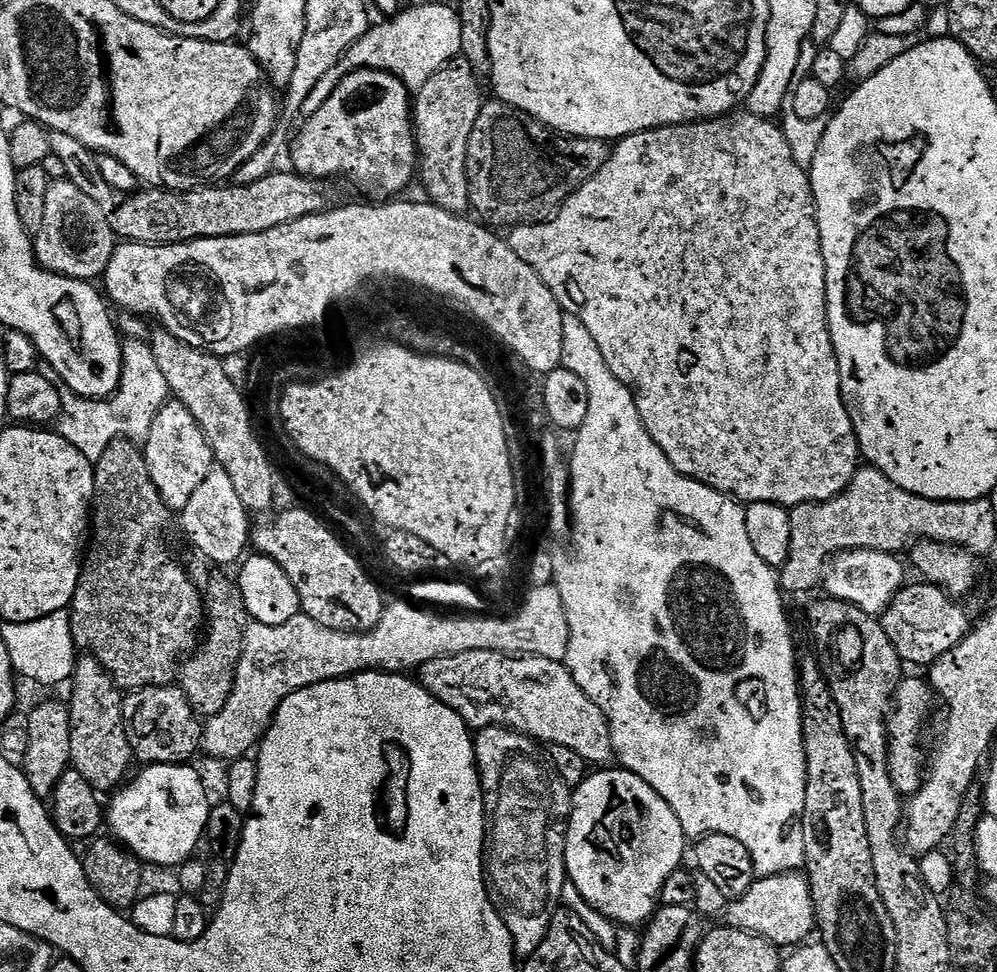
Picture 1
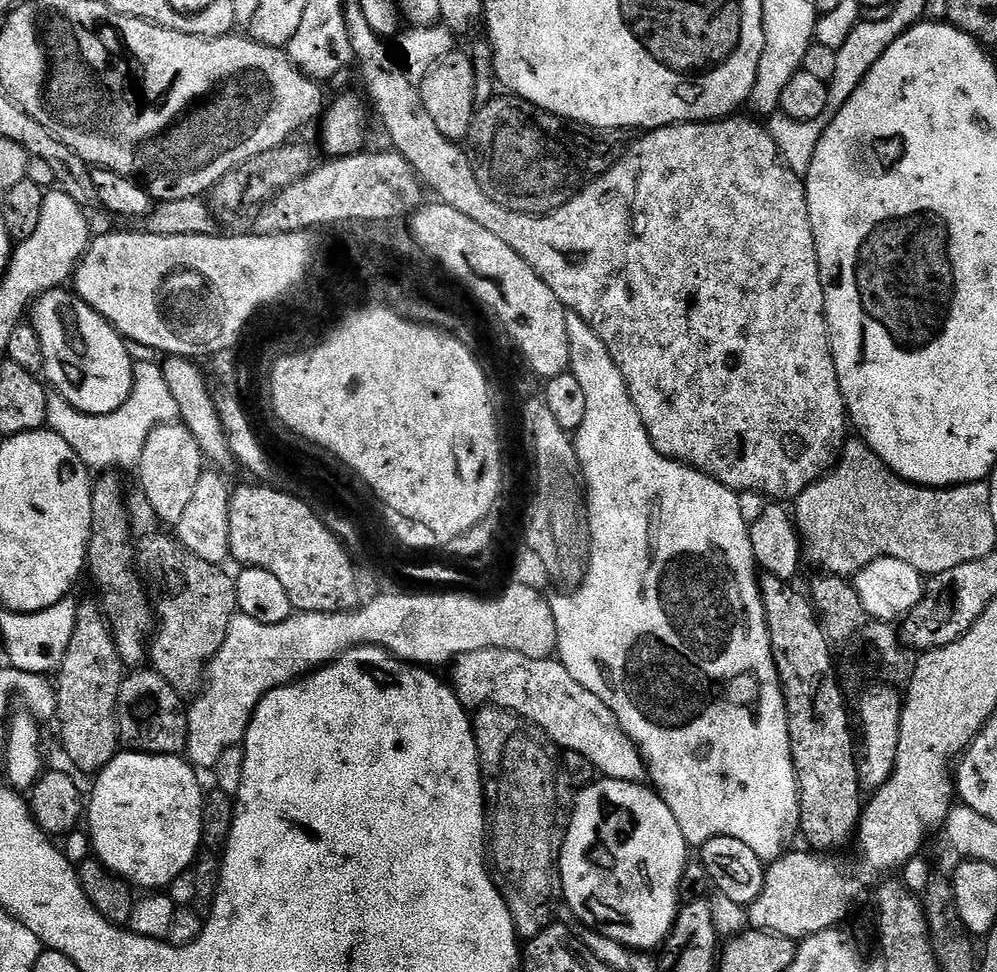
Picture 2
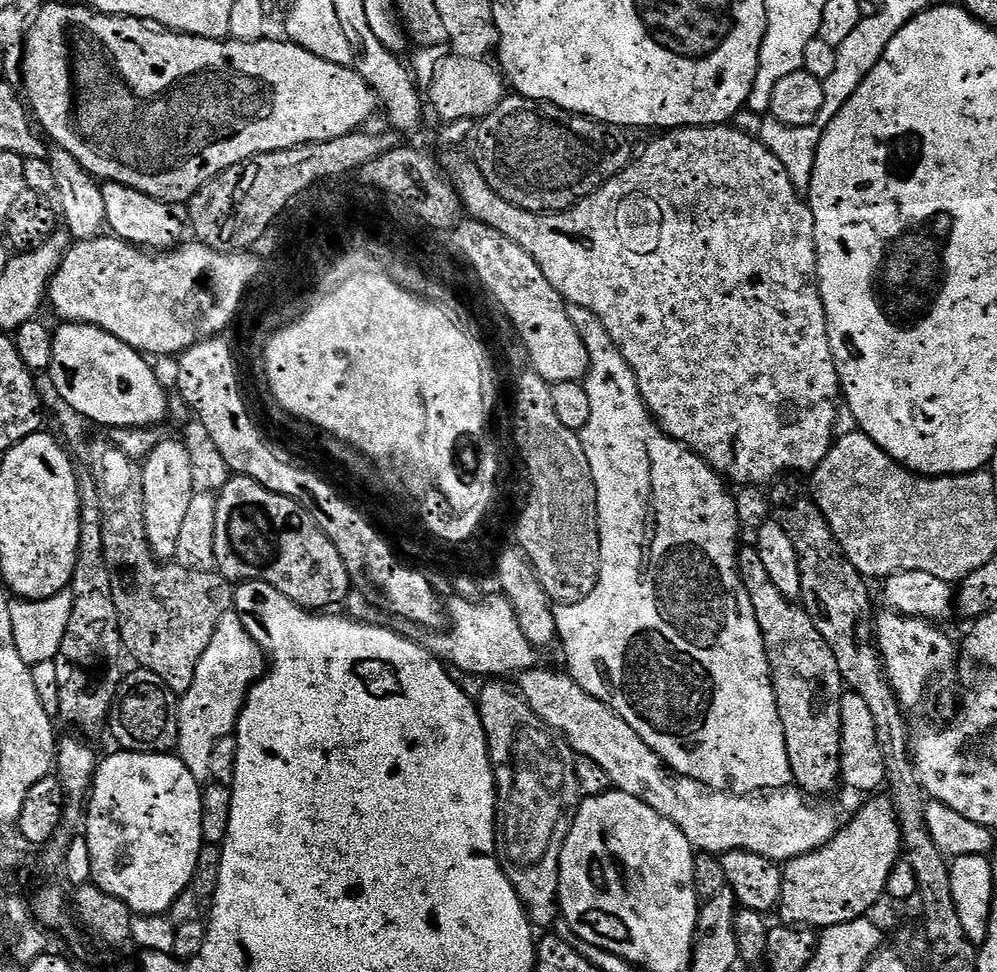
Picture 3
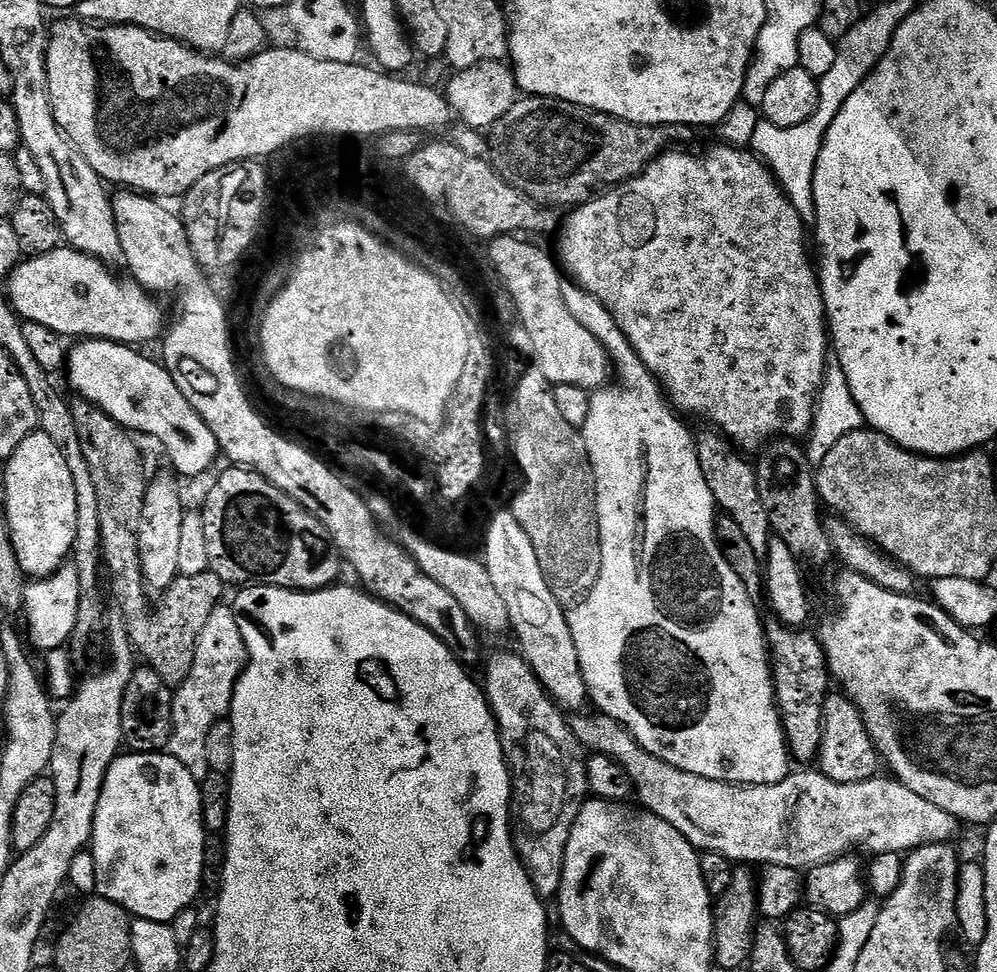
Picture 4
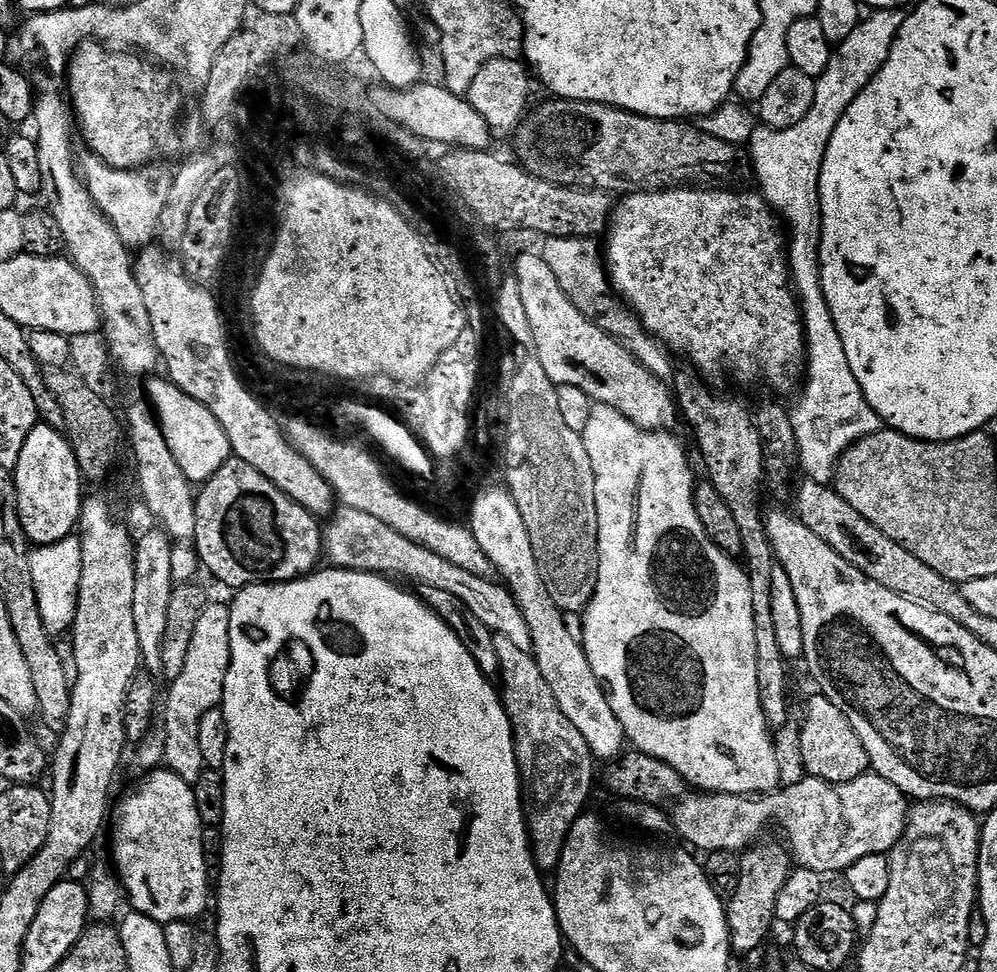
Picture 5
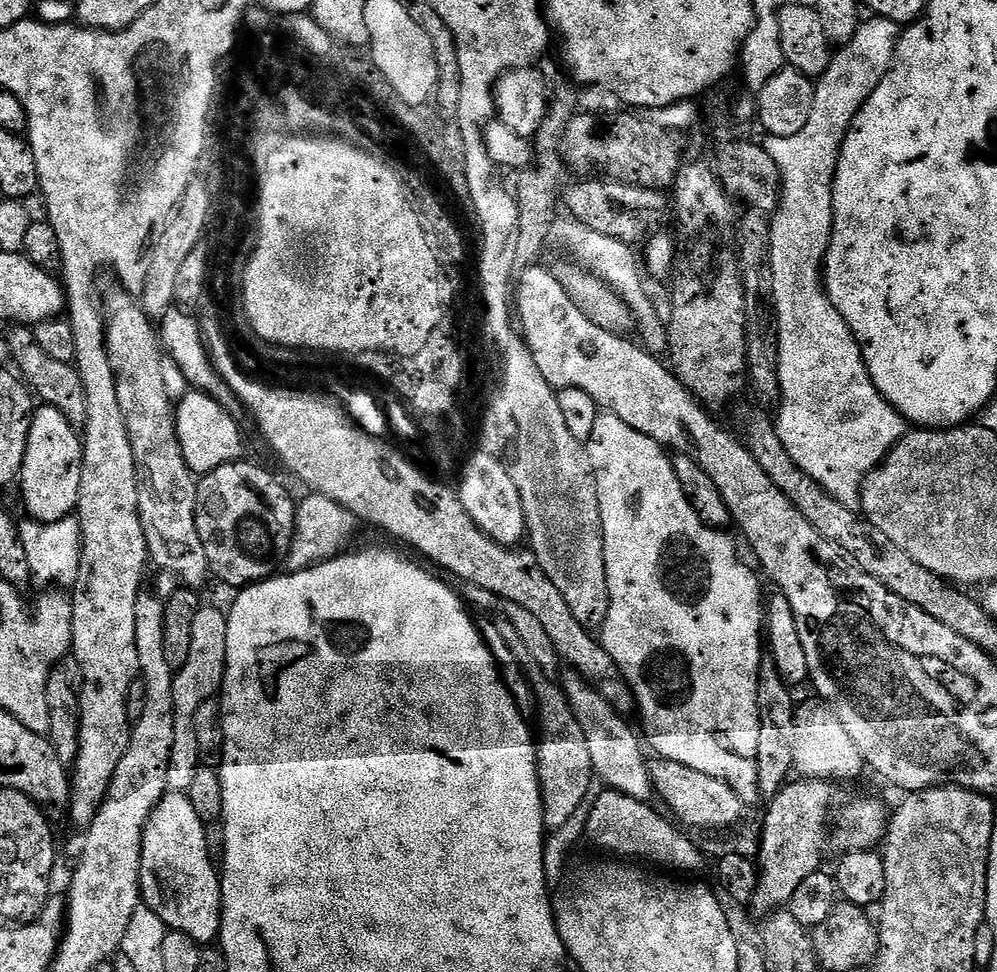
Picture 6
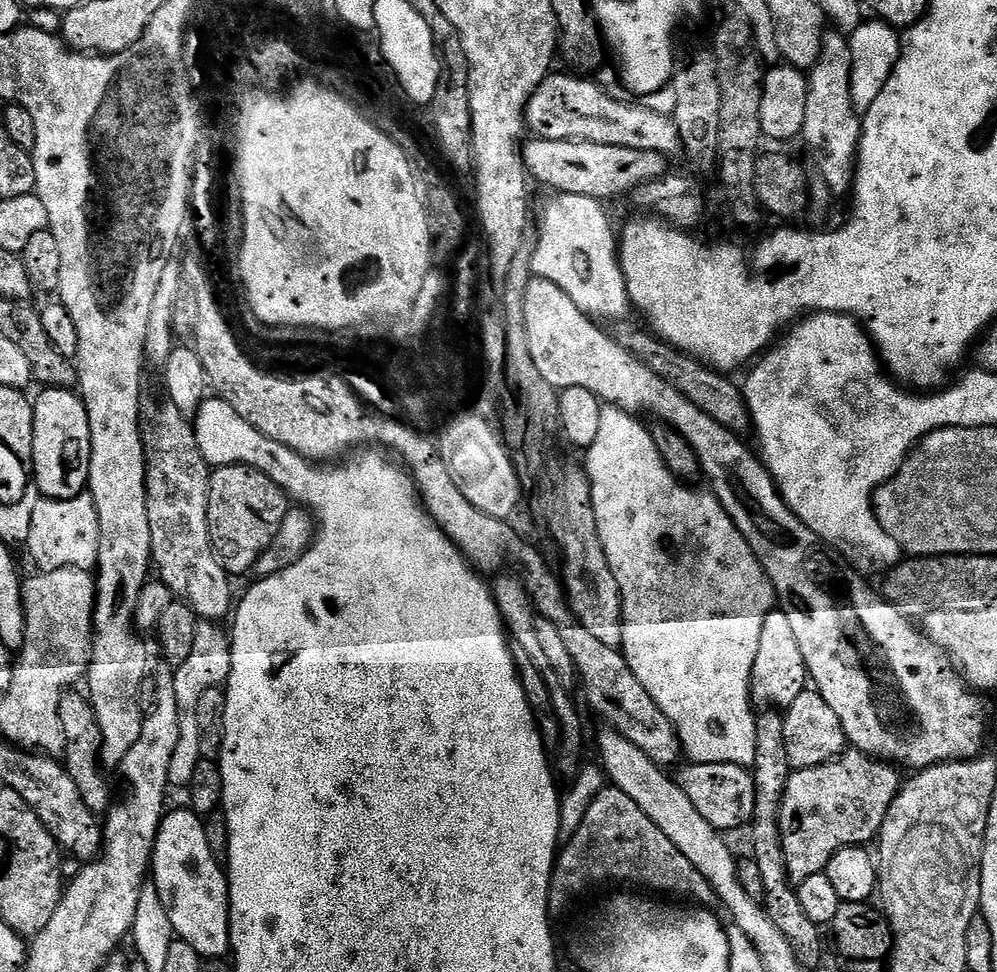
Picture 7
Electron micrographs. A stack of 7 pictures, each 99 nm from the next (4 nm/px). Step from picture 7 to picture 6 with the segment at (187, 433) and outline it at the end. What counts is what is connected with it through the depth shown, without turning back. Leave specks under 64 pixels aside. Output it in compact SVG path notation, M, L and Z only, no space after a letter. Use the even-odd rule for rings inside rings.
M131 291L112 292L103 297L106 327L104 330L104 346L108 349L110 366L116 375L118 404L122 406L123 417L126 418L126 432L130 438L130 446L134 446L134 462L138 470L138 514L142 518L142 530L146 534L148 559L157 564L160 572L170 571L178 574L181 585L192 590L200 590L210 580L210 569L206 558L206 546L202 546L202 538L198 538L196 529L196 507L198 506L197 473L190 470L186 458L182 454L182 442L178 442L178 426L176 425L176 404L166 394L166 377L162 374L162 362L166 353L153 317L144 313L141 301L131 296Z

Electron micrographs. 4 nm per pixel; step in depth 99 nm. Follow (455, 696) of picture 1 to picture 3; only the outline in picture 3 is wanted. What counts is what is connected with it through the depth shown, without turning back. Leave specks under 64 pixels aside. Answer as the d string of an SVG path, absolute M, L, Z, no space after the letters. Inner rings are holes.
M537 666L519 673L518 690L526 698L534 714L538 714L538 718L542 718L555 732L559 732L577 756L585 756L591 758L593 762L598 762L598 766L602 766L602 770L610 774L613 789L646 802L646 806L658 810L662 818L670 818L670 822L674 822L674 826L678 826L678 830L686 834L686 838L697 853L723 854L734 850L746 850L764 856L767 860L787 862L807 852L813 852L816 848L821 848L823 844L836 837L838 819L836 820L835 810L820 808L816 805L819 803L813 802L795 786L773 788L771 791L761 791L759 794L748 794L752 796L735 796L732 793L735 791L721 790L719 787L703 784L694 778L686 778L678 774L663 758L654 754L654 750L646 746L642 738L638 738L638 734L634 734L634 726L630 726L626 718L619 716L613 708L606 706L598 698L586 694L586 690L582 690L582 686L578 686L576 680L563 671L560 672L551 672L548 668Z

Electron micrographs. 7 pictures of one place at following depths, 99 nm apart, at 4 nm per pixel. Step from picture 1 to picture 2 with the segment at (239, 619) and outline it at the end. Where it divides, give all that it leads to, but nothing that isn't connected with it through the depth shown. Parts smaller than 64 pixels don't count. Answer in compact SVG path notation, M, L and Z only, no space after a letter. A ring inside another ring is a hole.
M139 490L133 491L126 500L128 509L128 522L130 532L133 537L136 536L140 541L135 541L134 548L138 553L138 564L145 573L160 576L164 579L164 593L154 604L155 624L154 631L150 637L150 664L154 671L170 684L170 686L184 698L192 698L201 691L202 685L206 679L209 664L222 650L222 642L226 642L226 630L230 630L230 622L235 618L238 611L236 603L236 581L230 575L227 576L225 570L219 564L211 564L198 554L188 551L179 539L167 536L164 532L159 532L154 514L154 506L146 498L146 494Z

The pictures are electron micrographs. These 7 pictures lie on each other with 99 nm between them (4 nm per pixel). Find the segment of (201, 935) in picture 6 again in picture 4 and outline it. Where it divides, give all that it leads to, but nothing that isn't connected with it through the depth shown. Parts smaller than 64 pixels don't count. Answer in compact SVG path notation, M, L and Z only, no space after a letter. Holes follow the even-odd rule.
M167 751L117 755L106 770L92 823L92 872L96 875L95 895L110 898L128 911L129 917L171 924L182 910L193 907L204 884L204 819L200 781Z

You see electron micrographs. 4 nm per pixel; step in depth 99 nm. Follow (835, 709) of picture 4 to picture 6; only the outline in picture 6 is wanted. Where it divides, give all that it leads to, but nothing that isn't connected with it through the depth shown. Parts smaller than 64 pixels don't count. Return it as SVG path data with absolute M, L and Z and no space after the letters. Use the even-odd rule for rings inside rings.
M811 698L803 704L797 703L794 714L794 762L795 775L806 780L852 780L860 771L865 771L866 765L862 758L862 750L846 726L842 726L842 718L833 708L828 707L823 700Z

